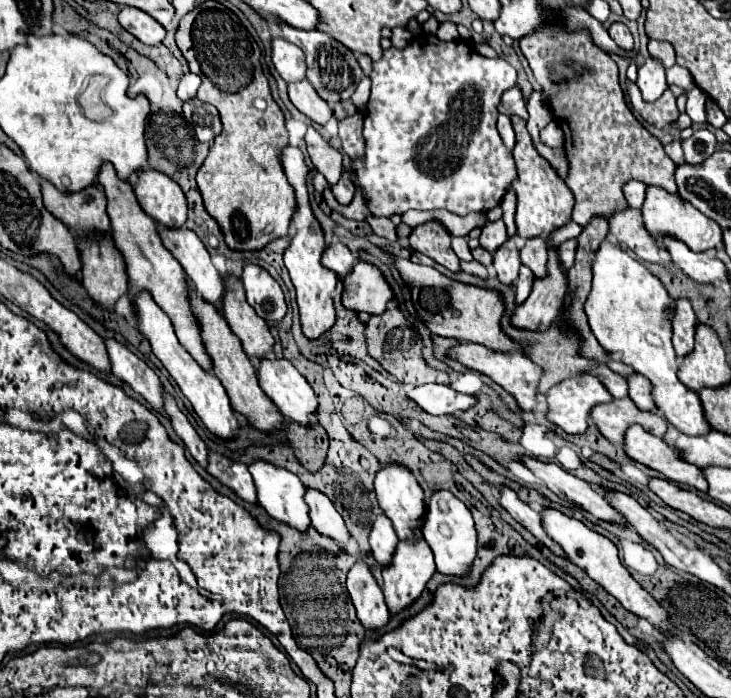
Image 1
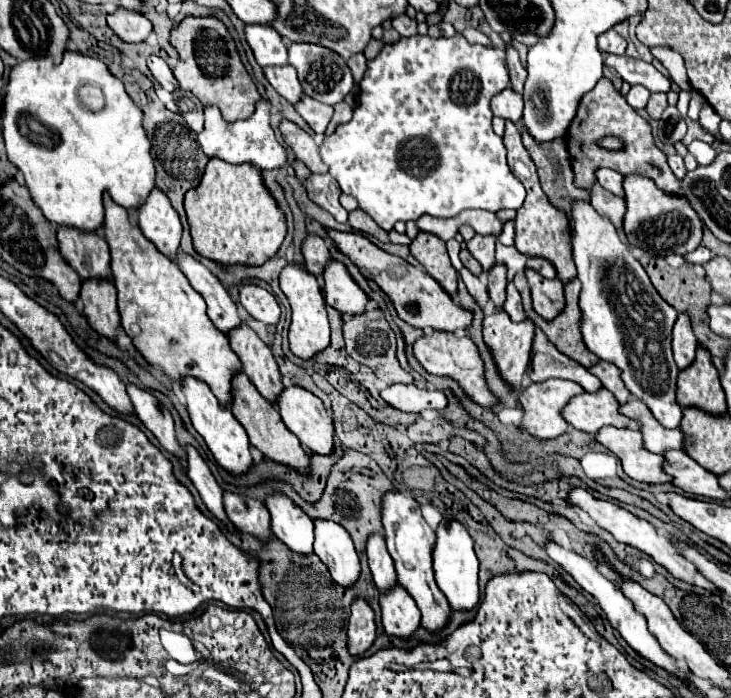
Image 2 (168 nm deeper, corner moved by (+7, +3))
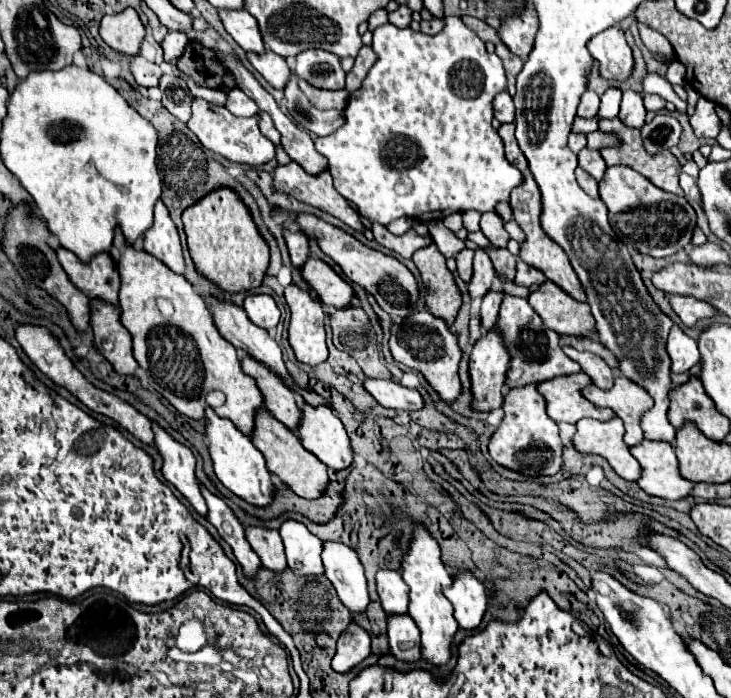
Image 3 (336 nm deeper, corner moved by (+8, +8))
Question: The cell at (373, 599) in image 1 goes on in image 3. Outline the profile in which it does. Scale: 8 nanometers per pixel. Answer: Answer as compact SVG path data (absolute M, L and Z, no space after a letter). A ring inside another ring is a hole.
M350 622L348 628L338 638L338 652L332 660L332 668L336 672L348 672L356 664L360 664L368 654L370 654L370 634L356 622Z

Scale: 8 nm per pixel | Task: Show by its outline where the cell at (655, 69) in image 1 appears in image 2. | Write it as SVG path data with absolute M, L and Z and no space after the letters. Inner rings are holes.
M633 85L631 89L629 89L629 93L627 93L627 97L625 97L625 101L633 107L633 109L645 109L645 105L647 105L647 99L649 99L649 91L645 89L645 87L641 87L641 85Z

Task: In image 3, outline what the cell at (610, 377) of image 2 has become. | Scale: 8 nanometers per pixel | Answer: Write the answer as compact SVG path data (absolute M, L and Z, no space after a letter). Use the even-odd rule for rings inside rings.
M562 344L562 348L564 348L566 356L570 356L574 362L578 362L582 366L582 370L592 378L592 382L598 388L610 390L614 386L614 372L600 356L596 356L592 352L578 352L578 350L564 346L564 344Z

